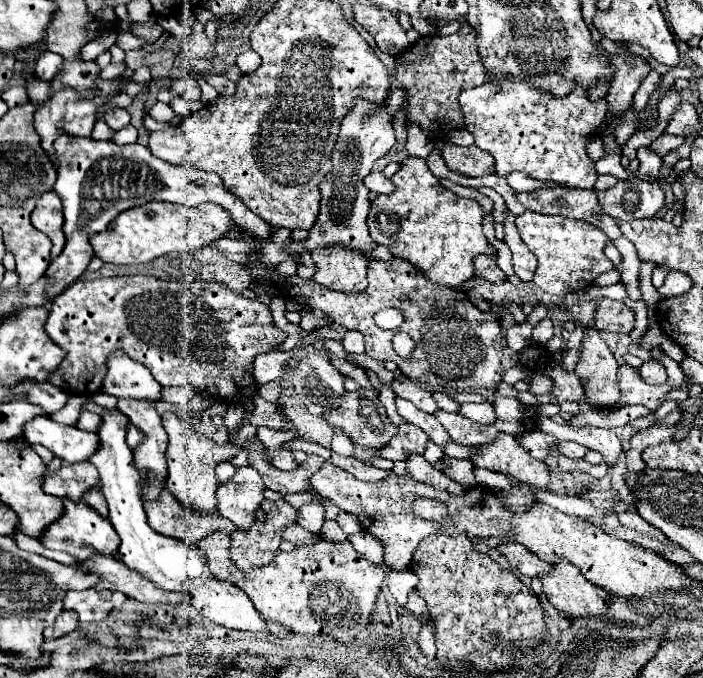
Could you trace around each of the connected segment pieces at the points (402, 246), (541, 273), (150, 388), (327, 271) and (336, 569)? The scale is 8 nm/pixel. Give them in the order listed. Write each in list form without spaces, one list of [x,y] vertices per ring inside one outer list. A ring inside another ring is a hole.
[[[408,158],[392,176],[396,186],[390,196],[376,196],[368,214],[370,236],[376,244],[384,244],[396,258],[410,262],[416,270],[436,284],[450,288],[460,286],[474,276],[474,258],[480,254],[492,256],[496,248],[488,242],[482,220],[486,212],[476,200],[460,198],[440,184],[428,170],[426,160]]]
[[[526,210],[516,218],[516,228],[522,242],[538,258],[538,268],[534,272],[534,284],[548,294],[562,294],[564,290],[584,290],[596,280],[596,276],[614,268],[614,264],[604,256],[604,246],[608,238],[596,226],[584,220],[570,220],[564,216],[544,216]]]
[[[114,352],[108,358],[108,372],[102,384],[102,392],[116,398],[134,398],[162,402],[162,386],[140,362],[128,358],[124,352]]]
[[[318,248],[312,252],[316,272],[312,280],[336,292],[364,292],[368,260],[348,248]]]
[[[214,532],[200,540],[198,548],[204,550],[212,576],[246,592],[264,618],[282,624],[290,632],[326,636],[340,644],[354,644],[356,636],[370,624],[370,616],[373,616],[371,622],[374,621],[374,610],[382,610],[386,624],[400,624],[400,618],[410,614],[389,591],[387,576],[390,568],[382,563],[386,574],[382,582],[382,568],[364,560],[350,542],[334,544],[320,540],[314,546],[296,546],[294,552],[278,552],[270,564],[246,574],[238,570],[228,556],[228,534]]]

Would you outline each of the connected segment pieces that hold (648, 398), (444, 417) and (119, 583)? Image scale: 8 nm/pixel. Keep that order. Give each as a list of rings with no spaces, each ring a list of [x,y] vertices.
[[[628,364],[618,366],[618,382],[622,390],[620,404],[642,404],[648,410],[656,410],[662,402],[662,398],[672,390],[668,384],[662,386],[650,386],[644,380],[640,380],[638,372],[630,368]]]
[[[438,410],[436,418],[444,426],[444,430],[450,434],[450,438],[456,444],[464,444],[464,446],[490,444],[496,440],[498,432],[518,434],[522,428],[520,424],[516,426],[516,424],[504,424],[504,422],[494,422],[490,426],[484,426],[484,424],[476,424],[476,422],[464,418],[458,412],[444,412],[444,410]]]
[[[92,556],[90,560],[82,562],[84,570],[96,572],[102,580],[94,586],[96,590],[110,590],[122,592],[128,598],[146,602],[146,604],[170,604],[170,606],[184,606],[190,604],[192,596],[188,592],[166,592],[156,588],[138,572],[124,566],[118,558],[108,556]]]

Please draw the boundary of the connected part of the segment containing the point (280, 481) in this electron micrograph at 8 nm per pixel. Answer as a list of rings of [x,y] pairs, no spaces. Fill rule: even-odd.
[[[252,454],[250,456],[250,466],[258,466],[258,470],[262,470],[262,478],[268,490],[280,492],[280,494],[294,494],[294,492],[306,492],[308,484],[310,484],[310,476],[324,464],[324,458],[310,454],[300,468],[292,470],[292,472],[282,472],[272,468],[262,454]]]

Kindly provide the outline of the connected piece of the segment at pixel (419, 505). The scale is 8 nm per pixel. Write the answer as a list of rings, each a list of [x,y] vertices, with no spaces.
[[[418,498],[412,504],[412,510],[416,514],[420,514],[422,518],[428,518],[428,520],[444,520],[444,516],[446,516],[444,504],[436,502],[436,500],[426,500],[426,498]]]

